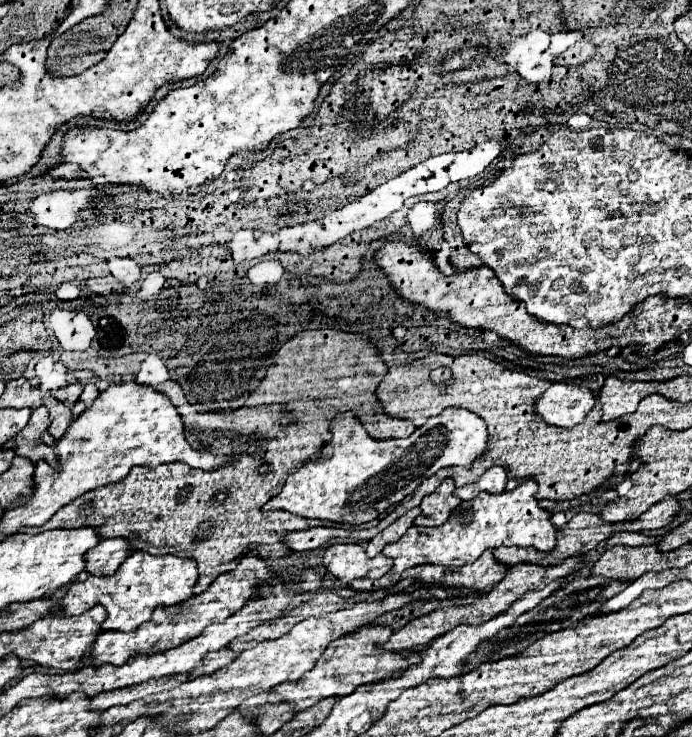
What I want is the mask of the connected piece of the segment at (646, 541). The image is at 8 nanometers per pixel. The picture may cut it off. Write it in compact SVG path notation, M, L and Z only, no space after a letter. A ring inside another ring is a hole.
M618 533L618 535L612 535L610 539L606 539L606 547L612 547L612 545L638 547L638 545L650 545L656 541L658 541L656 537L646 537L642 533Z

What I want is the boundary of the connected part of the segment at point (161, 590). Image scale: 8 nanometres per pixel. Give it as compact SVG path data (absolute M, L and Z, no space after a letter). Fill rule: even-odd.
M136 551L118 567L112 577L88 575L86 581L74 581L68 593L58 601L64 615L80 615L92 609L96 603L106 607L108 615L102 623L102 631L136 631L144 621L152 617L158 605L178 605L192 597L194 583L198 579L198 569L192 559L180 559L174 555L154 557L146 551Z

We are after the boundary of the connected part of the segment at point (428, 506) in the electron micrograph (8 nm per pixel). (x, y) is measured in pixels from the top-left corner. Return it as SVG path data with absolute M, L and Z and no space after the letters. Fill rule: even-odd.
M444 479L442 485L426 495L420 503L420 517L414 519L414 525L430 525L430 527L438 527L442 523L448 521L452 509L460 503L460 499L454 495L454 481L452 479Z

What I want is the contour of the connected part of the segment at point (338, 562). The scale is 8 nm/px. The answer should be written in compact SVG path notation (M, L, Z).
M356 543L330 545L322 557L322 563L332 577L342 581L342 585L348 585L352 579L358 577L380 579L392 569L392 561L388 557L380 553L370 559L366 551Z

